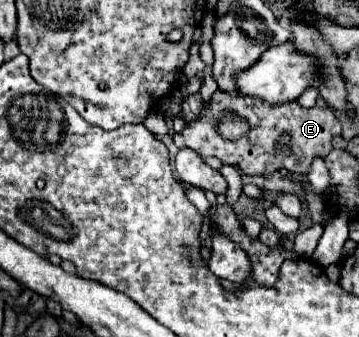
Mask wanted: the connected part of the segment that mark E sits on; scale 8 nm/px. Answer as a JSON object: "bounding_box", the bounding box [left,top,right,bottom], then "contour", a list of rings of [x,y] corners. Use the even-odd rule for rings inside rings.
{"bounding_box":[174,91,342,175],"contour":[[[216,91],[210,105],[202,109],[202,119],[186,123],[184,131],[174,135],[174,145],[178,149],[188,147],[200,153],[202,157],[214,155],[222,163],[240,169],[244,175],[264,175],[280,169],[288,169],[288,173],[306,175],[310,169],[310,163],[316,157],[324,159],[332,151],[332,137],[340,135],[340,131],[342,131],[340,121],[336,119],[334,111],[328,107],[324,99],[318,99],[316,107],[306,109],[306,107],[300,107],[298,101],[270,105],[266,101],[244,101],[242,97],[228,97],[226,93]],[[230,105],[238,105],[240,117],[244,117],[250,127],[248,133],[236,141],[222,137],[214,127],[214,123],[218,123],[220,117],[224,117],[224,113],[230,111]],[[282,135],[290,135],[290,143],[278,149],[278,139]]]}

